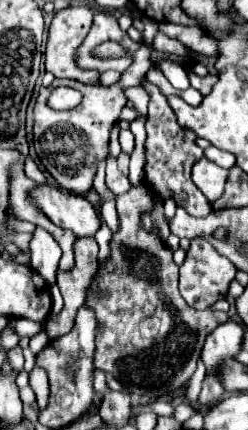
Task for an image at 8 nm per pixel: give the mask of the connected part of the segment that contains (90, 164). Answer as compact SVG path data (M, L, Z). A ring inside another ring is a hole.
M143 18L145 30L143 30L143 40L145 46L141 46L132 56L131 66L123 72L121 80L115 82L113 86L89 86L81 84L77 80L53 80L49 86L43 86L37 102L35 102L35 126L33 126L33 142L37 156L45 170L69 192L75 194L85 194L93 188L93 178L97 172L97 164L107 158L109 154L109 134L113 130L115 120L119 118L123 106L127 104L127 98L123 94L125 88L141 84L148 70L151 68L149 62L149 46L153 42L153 36L157 34L157 24L149 18ZM57 86L71 86L83 94L83 100L77 108L73 110L53 110L47 106L47 98L53 88Z

